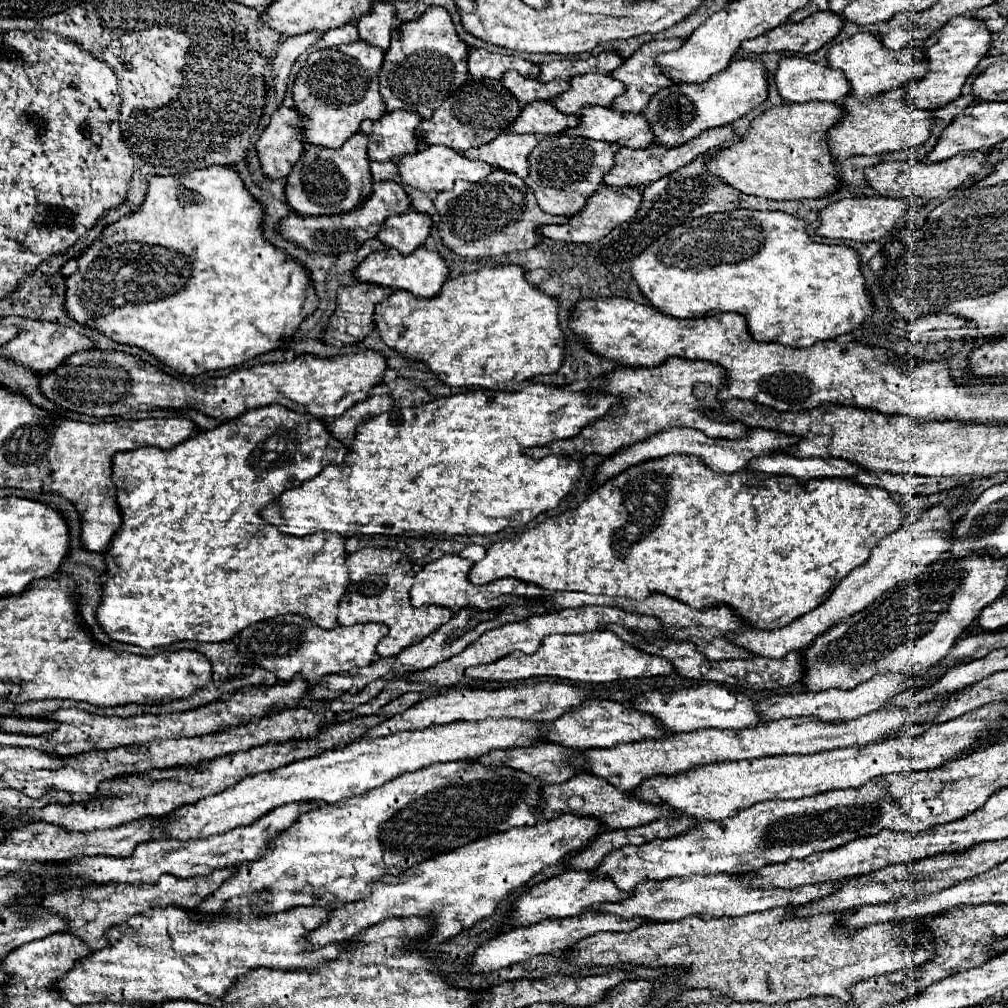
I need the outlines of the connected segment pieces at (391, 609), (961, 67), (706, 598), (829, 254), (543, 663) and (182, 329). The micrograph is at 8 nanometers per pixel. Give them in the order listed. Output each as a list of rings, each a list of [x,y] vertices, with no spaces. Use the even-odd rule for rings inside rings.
[[[362,548],[354,554],[346,556],[346,566],[350,570],[350,584],[346,588],[346,594],[342,596],[342,604],[338,604],[338,624],[350,626],[358,622],[382,622],[388,624],[388,634],[378,642],[376,654],[380,658],[390,658],[400,654],[404,648],[424,640],[428,634],[438,630],[442,624],[446,624],[452,618],[452,610],[442,606],[420,606],[414,608],[410,604],[410,588],[414,582],[414,570],[412,562],[400,552],[400,550],[388,550],[388,548]]]
[[[970,16],[952,18],[940,30],[932,32],[932,36],[924,42],[924,54],[930,62],[930,68],[924,78],[906,84],[904,100],[912,108],[926,108],[926,110],[942,108],[948,102],[956,100],[960,96],[964,80],[970,76],[970,72],[976,68],[976,64],[990,50],[990,42],[992,42],[992,34],[984,26],[984,22],[970,18]]]
[[[666,456],[660,460],[648,460],[644,464],[640,464],[638,468],[632,468],[624,474],[614,476],[612,480],[604,482],[600,488],[596,488],[584,502],[580,502],[576,508],[566,510],[558,516],[548,518],[546,522],[524,530],[520,534],[516,534],[510,540],[504,542],[496,542],[490,544],[486,548],[486,556],[472,564],[468,580],[474,582],[474,586],[482,586],[500,578],[516,578],[522,582],[530,582],[536,584],[544,590],[576,590],[576,592],[588,592],[588,594],[606,594],[606,596],[620,596],[620,598],[632,598],[632,600],[644,600],[650,594],[666,594],[670,598],[676,598],[696,610],[706,610],[706,608],[714,608],[720,604],[730,606],[740,620],[744,620],[748,626],[752,624],[752,628],[758,630],[776,630],[782,628],[790,622],[794,622],[796,618],[804,616],[806,612],[814,610],[818,604],[822,604],[828,598],[828,592],[856,566],[864,564],[870,558],[872,548],[886,538],[888,534],[892,534],[894,530],[898,530],[902,526],[902,508],[892,502],[890,494],[882,488],[876,486],[862,486],[858,482],[846,480],[846,478],[822,478],[822,480],[808,480],[808,482],[798,482],[796,478],[790,476],[770,476],[764,480],[758,480],[754,476],[750,476],[750,472],[734,472],[734,474],[718,474],[710,468],[706,468],[696,456]],[[644,496],[654,496],[656,504],[648,504],[644,500]]]
[[[732,210],[732,212],[724,212],[724,214],[710,214],[710,216],[702,216],[698,220],[680,224],[676,228],[672,228],[670,232],[666,232],[666,236],[660,236],[654,244],[650,244],[650,248],[646,248],[638,258],[634,258],[630,262],[630,274],[636,280],[642,296],[650,302],[650,306],[654,306],[658,312],[668,314],[672,318],[694,318],[694,316],[710,316],[712,312],[736,312],[746,316],[746,324],[748,324],[748,332],[754,340],[758,342],[778,342],[782,346],[790,346],[790,348],[806,348],[812,346],[818,340],[832,340],[836,336],[848,334],[854,328],[860,328],[862,320],[866,318],[866,314],[870,314],[870,296],[864,290],[864,278],[860,274],[860,260],[858,254],[848,248],[848,246],[828,246],[828,244],[818,244],[812,242],[806,234],[804,228],[804,220],[794,218],[786,212],[758,212],[758,210]]]
[[[598,630],[598,632],[568,634],[568,636],[562,636],[562,634],[546,636],[546,640],[542,640],[540,648],[534,654],[512,652],[510,656],[504,656],[502,660],[496,660],[494,664],[470,666],[466,668],[464,676],[480,678],[480,680],[496,680],[496,682],[552,676],[552,678],[564,678],[564,680],[584,682],[584,684],[604,684],[604,682],[642,678],[642,676],[662,676],[670,672],[672,672],[672,664],[666,662],[664,658],[640,652],[632,644],[622,642],[610,630]]]
[[[210,166],[202,170],[192,170],[180,176],[148,176],[148,192],[144,204],[138,206],[136,212],[122,216],[118,222],[104,226],[100,240],[94,240],[88,250],[78,258],[78,270],[72,276],[66,276],[66,294],[64,294],[64,310],[78,324],[98,330],[112,338],[114,342],[136,346],[158,358],[162,364],[170,366],[178,374],[200,376],[210,370],[222,370],[230,366],[238,366],[254,356],[284,348],[282,340],[292,336],[292,332],[300,326],[300,322],[318,308],[318,298],[314,294],[314,286],[310,284],[306,268],[302,264],[288,258],[284,252],[276,250],[268,244],[260,232],[262,208],[250,196],[246,186],[240,180],[240,174],[228,166]]]

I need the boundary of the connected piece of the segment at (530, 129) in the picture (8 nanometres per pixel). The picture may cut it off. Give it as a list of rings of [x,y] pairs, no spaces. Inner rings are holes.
[[[536,100],[522,108],[522,116],[510,124],[510,132],[516,134],[534,134],[534,136],[552,136],[560,134],[578,124],[578,116],[566,116],[558,112],[550,102]]]

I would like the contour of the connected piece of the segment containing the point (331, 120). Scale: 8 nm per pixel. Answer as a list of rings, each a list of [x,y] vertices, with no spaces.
[[[364,42],[316,50],[306,58],[292,86],[294,108],[306,118],[306,124],[300,130],[304,144],[340,148],[352,134],[358,132],[362,120],[378,120],[382,114],[386,114],[384,100],[378,92],[378,70],[382,58],[384,52],[380,48],[368,46]]]

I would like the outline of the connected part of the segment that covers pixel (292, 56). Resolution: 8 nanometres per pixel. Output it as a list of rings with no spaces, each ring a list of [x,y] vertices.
[[[310,32],[310,34],[300,34],[300,36],[292,36],[286,38],[286,42],[278,48],[274,60],[272,60],[272,74],[274,74],[274,90],[278,96],[278,102],[282,104],[284,94],[286,94],[286,82],[288,82],[288,74],[290,74],[290,66],[294,64],[294,60],[308,50],[316,40],[320,40],[320,32]]]

